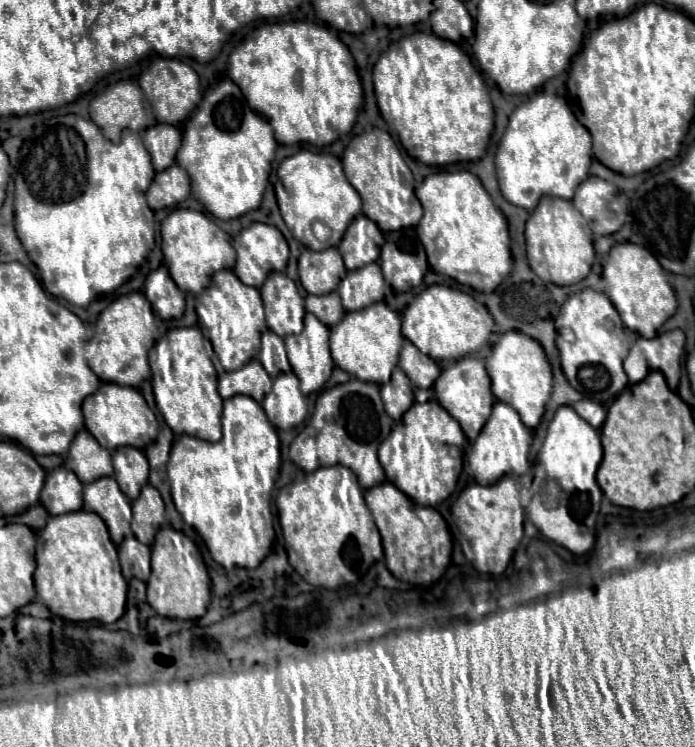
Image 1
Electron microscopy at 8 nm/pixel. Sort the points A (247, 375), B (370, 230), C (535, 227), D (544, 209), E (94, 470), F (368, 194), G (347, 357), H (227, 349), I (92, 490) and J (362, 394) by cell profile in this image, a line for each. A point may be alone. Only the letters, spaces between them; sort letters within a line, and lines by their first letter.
A
B
C D
E
F
G
H
I
J

